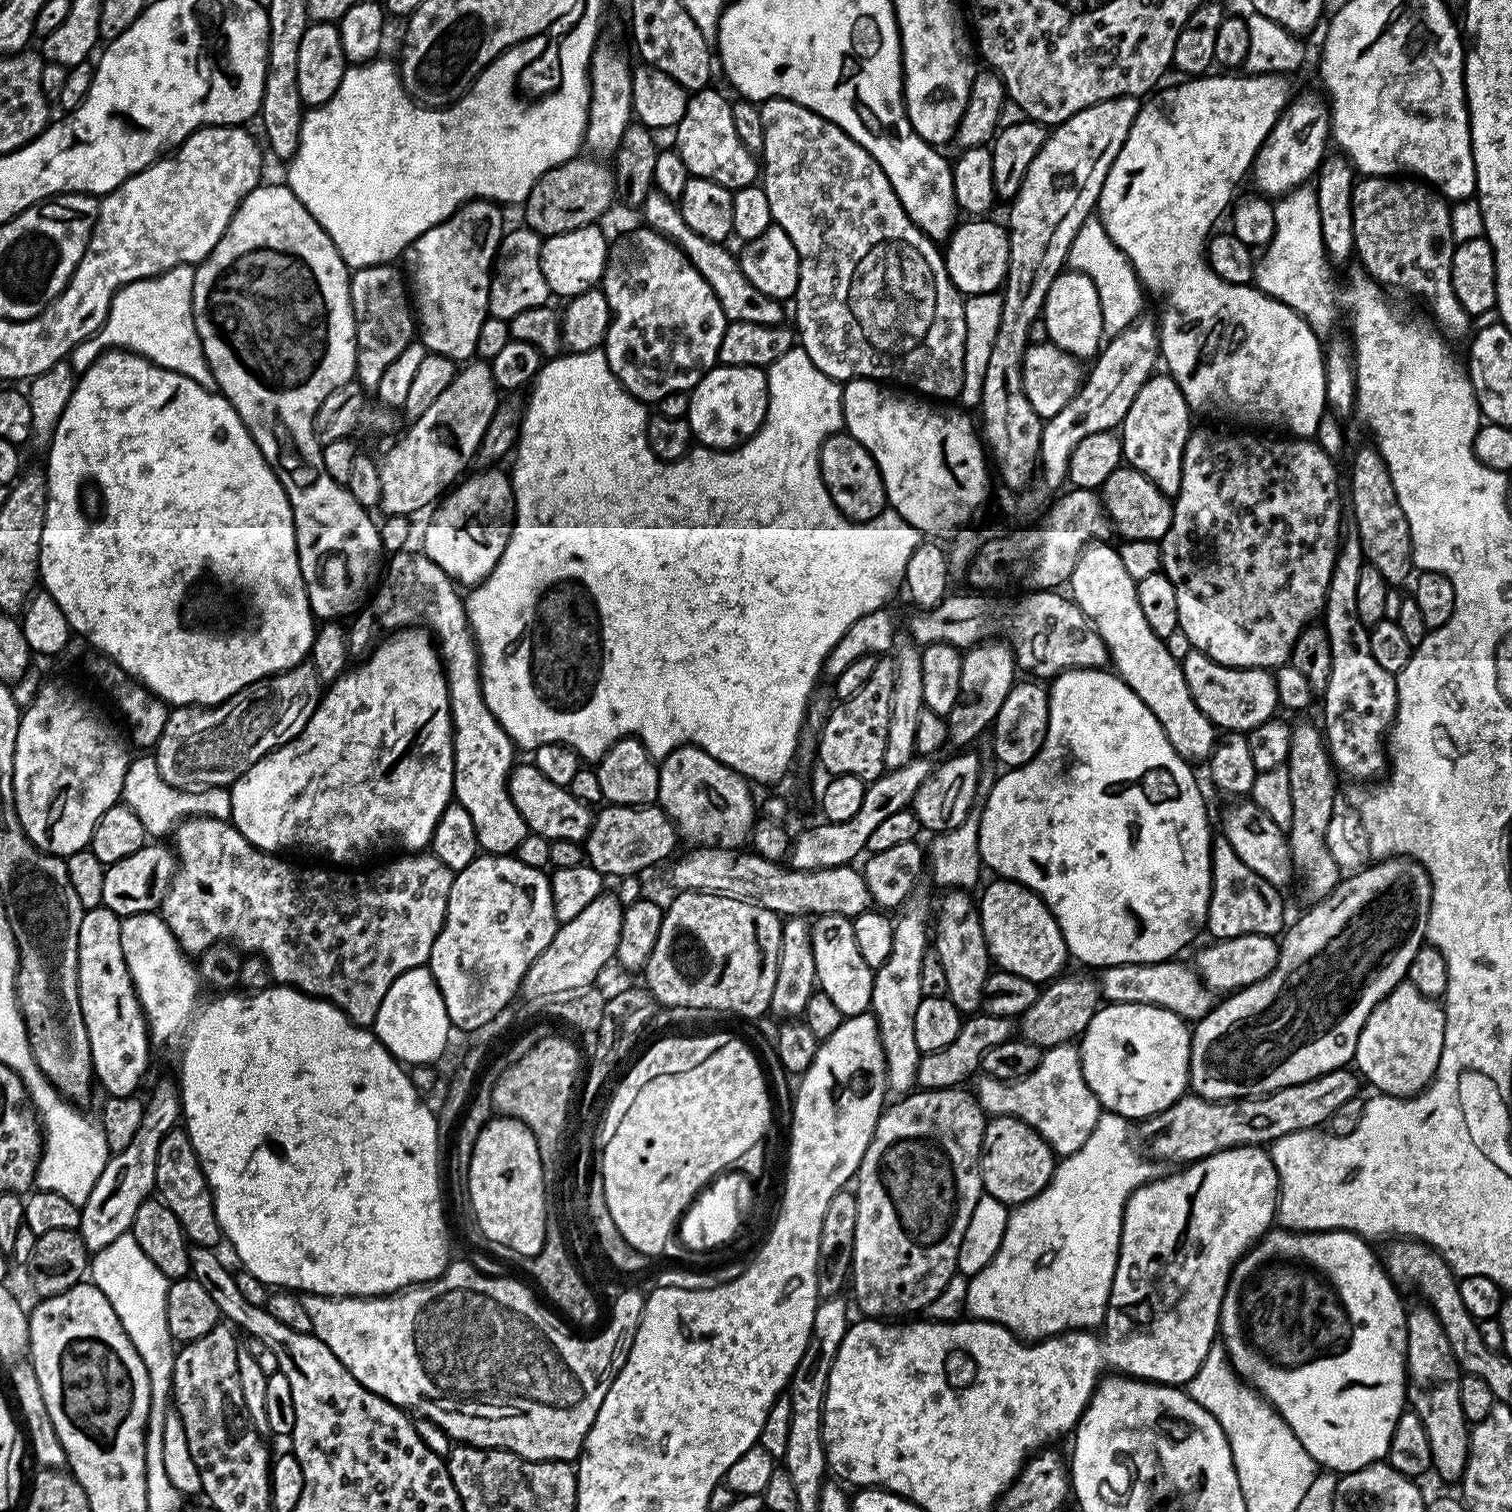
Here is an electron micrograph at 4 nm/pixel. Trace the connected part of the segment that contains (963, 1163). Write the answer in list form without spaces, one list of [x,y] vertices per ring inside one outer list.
[[[963,1087],[930,1088],[913,1090],[901,1095],[897,1104],[889,1103],[880,1113],[876,1129],[872,1135],[870,1146],[866,1146],[866,1154],[862,1158],[860,1168],[854,1177],[854,1191],[858,1202],[858,1222],[854,1222],[854,1250],[852,1251],[852,1270],[850,1273],[851,1299],[861,1308],[868,1318],[904,1318],[907,1312],[923,1313],[932,1302],[947,1288],[950,1278],[957,1273],[958,1246],[962,1246],[962,1234],[966,1234],[966,1225],[970,1223],[970,1214],[974,1214],[974,1206],[978,1206],[978,1198],[984,1192],[984,1183],[980,1177],[980,1151],[984,1137],[986,1113],[978,1103],[975,1095]]]

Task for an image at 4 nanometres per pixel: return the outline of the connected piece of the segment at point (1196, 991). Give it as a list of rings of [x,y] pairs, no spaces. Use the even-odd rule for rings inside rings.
[[[1173,958],[1157,964],[1123,964],[1105,968],[1098,976],[1100,995],[1109,1004],[1149,1004],[1170,1010],[1189,1022],[1201,1020],[1214,1007],[1214,993],[1204,985],[1204,979],[1200,977],[1195,967],[1191,963],[1183,964],[1182,961],[1183,959]]]

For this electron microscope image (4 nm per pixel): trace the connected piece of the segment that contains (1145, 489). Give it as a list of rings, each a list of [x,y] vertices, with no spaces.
[[[1127,466],[1116,468],[1114,474],[1110,474],[1110,478],[1106,478],[1106,482],[1098,489],[1098,495],[1104,503],[1106,514],[1112,519],[1115,535],[1124,536],[1120,538],[1125,541],[1159,542],[1163,540],[1166,530],[1170,530],[1173,501],[1166,494],[1162,494],[1162,490],[1158,490],[1158,486],[1154,486],[1154,482],[1150,482],[1150,478],[1146,478],[1146,474],[1142,474],[1138,470]]]

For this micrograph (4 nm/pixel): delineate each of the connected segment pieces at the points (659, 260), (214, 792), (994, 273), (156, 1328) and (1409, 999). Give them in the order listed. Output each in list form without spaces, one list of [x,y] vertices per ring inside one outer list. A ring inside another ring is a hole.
[[[639,226],[633,232],[628,232],[625,236],[620,236],[617,240],[611,241],[608,249],[608,257],[606,258],[606,266],[604,267],[604,279],[602,287],[606,294],[606,302],[610,302],[610,326],[606,330],[606,338],[604,339],[604,347],[602,351],[606,354],[606,362],[610,362],[610,370],[618,378],[618,382],[622,382],[622,386],[631,396],[635,396],[641,402],[659,402],[662,398],[666,398],[666,394],[674,394],[675,392],[691,393],[696,383],[704,377],[709,370],[717,367],[718,364],[718,346],[722,346],[722,334],[726,330],[729,321],[724,316],[722,306],[718,302],[718,298],[714,294],[714,290],[710,290],[710,282],[706,282],[706,278],[702,278],[702,274],[698,274],[698,270],[690,262],[690,258],[686,258],[686,254],[675,244],[673,240],[660,232],[655,232],[653,228],[647,226]]]
[[[140,754],[133,759],[126,770],[124,779],[124,795],[122,803],[134,814],[138,814],[138,822],[142,822],[145,833],[152,838],[164,838],[171,833],[181,820],[187,820],[190,816],[209,816],[215,820],[228,820],[232,814],[230,806],[230,791],[227,787],[201,788],[189,790],[170,786],[158,774],[158,766],[155,759],[148,754]]]
[[[968,218],[957,223],[943,249],[944,265],[952,285],[965,297],[1000,292],[1008,276],[1010,242],[1008,229],[1003,223],[995,224],[992,218]]]
[[[129,1234],[122,1238],[114,1238],[110,1246],[95,1253],[90,1260],[90,1280],[114,1306],[114,1314],[118,1314],[118,1322],[122,1322],[122,1330],[126,1330],[126,1338],[134,1342],[134,1350],[138,1350],[138,1358],[142,1358],[142,1366],[146,1366],[146,1374],[150,1378],[150,1414],[148,1415],[148,1430],[144,1434],[146,1442],[146,1472],[152,1472],[152,1504],[156,1504],[156,1492],[164,1492],[160,1496],[160,1504],[177,1504],[178,1494],[174,1486],[170,1486],[170,1477],[166,1475],[164,1460],[162,1458],[162,1429],[166,1422],[166,1414],[170,1411],[172,1397],[172,1375],[176,1361],[177,1345],[170,1334],[170,1326],[166,1326],[166,1294],[168,1293],[169,1279],[142,1254],[142,1246],[134,1242]]]
[[[1407,982],[1400,984],[1385,1000],[1378,1002],[1370,1018],[1366,1018],[1366,1026],[1362,1026],[1362,1034],[1358,1034],[1355,1071],[1367,1083],[1369,1080],[1376,1087],[1373,1089],[1377,1093],[1386,1096],[1415,1096],[1427,1088],[1438,1070],[1438,1062],[1442,1058],[1445,1026],[1444,1005],[1439,999],[1427,996],[1425,992]]]

